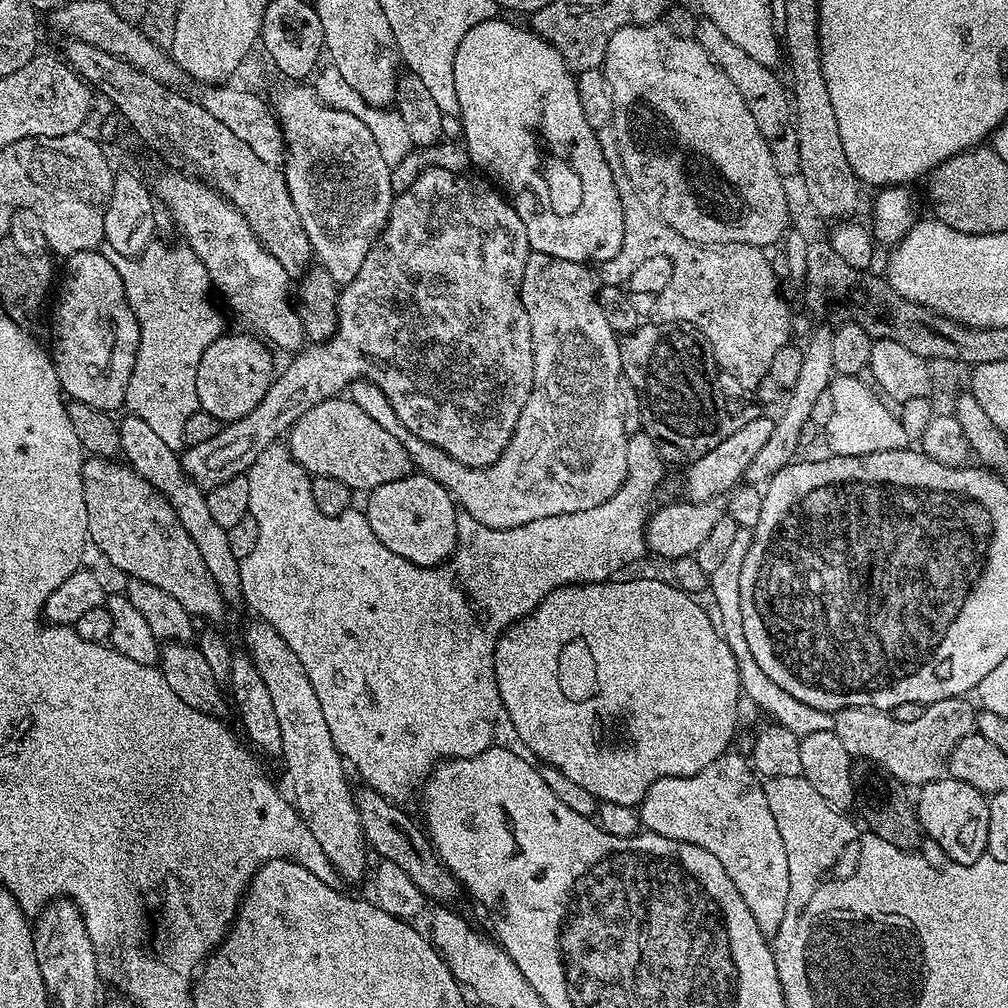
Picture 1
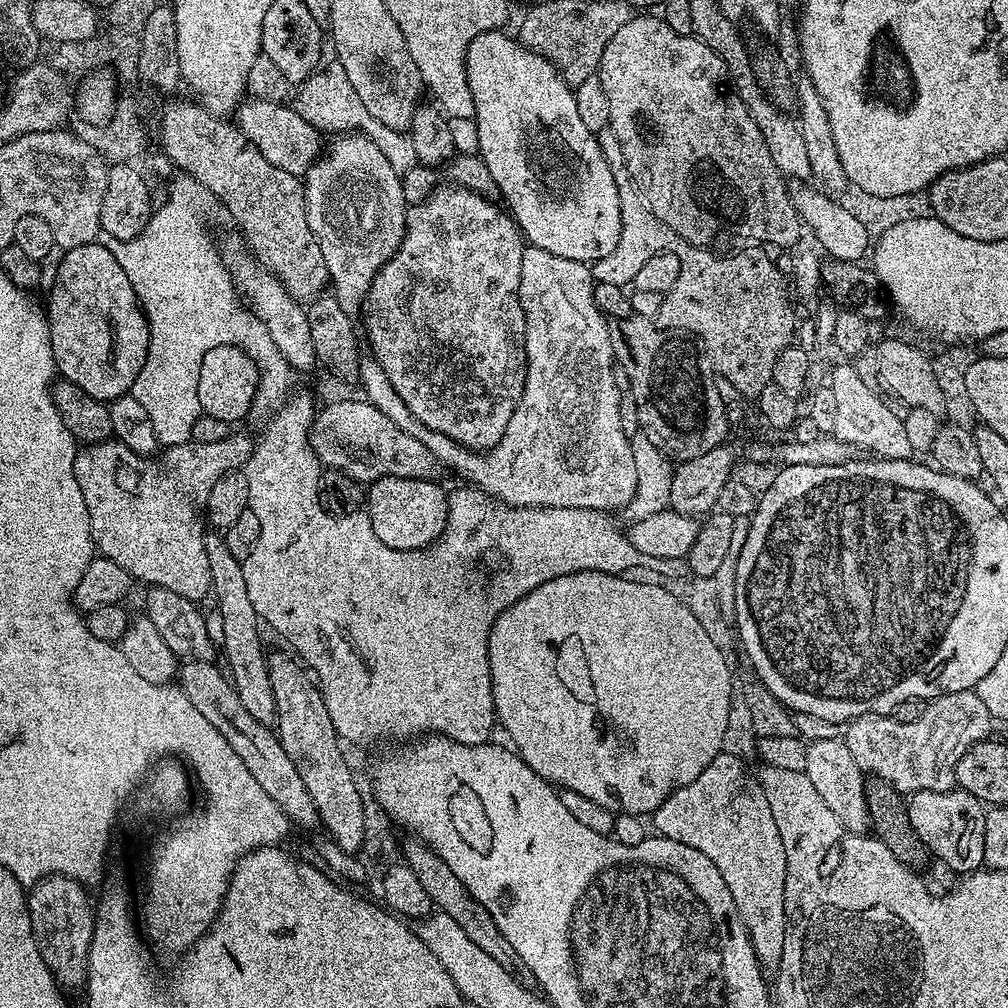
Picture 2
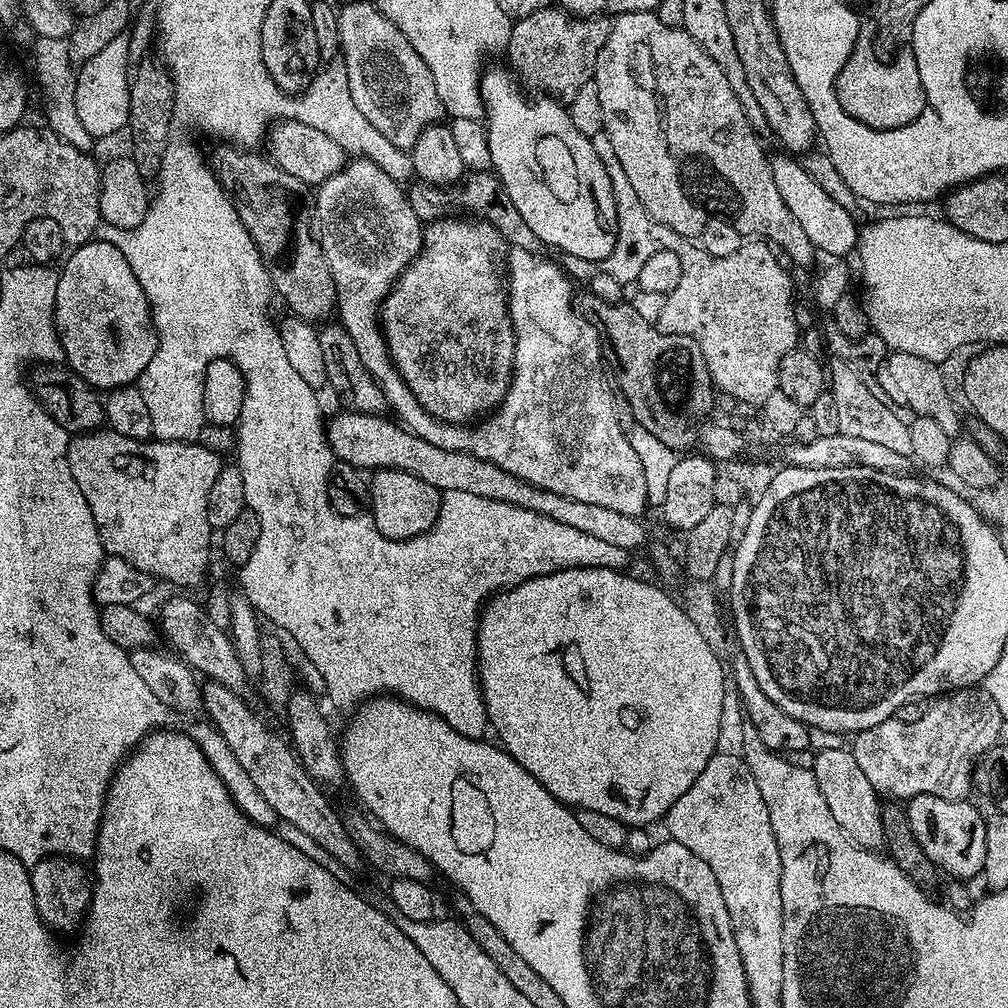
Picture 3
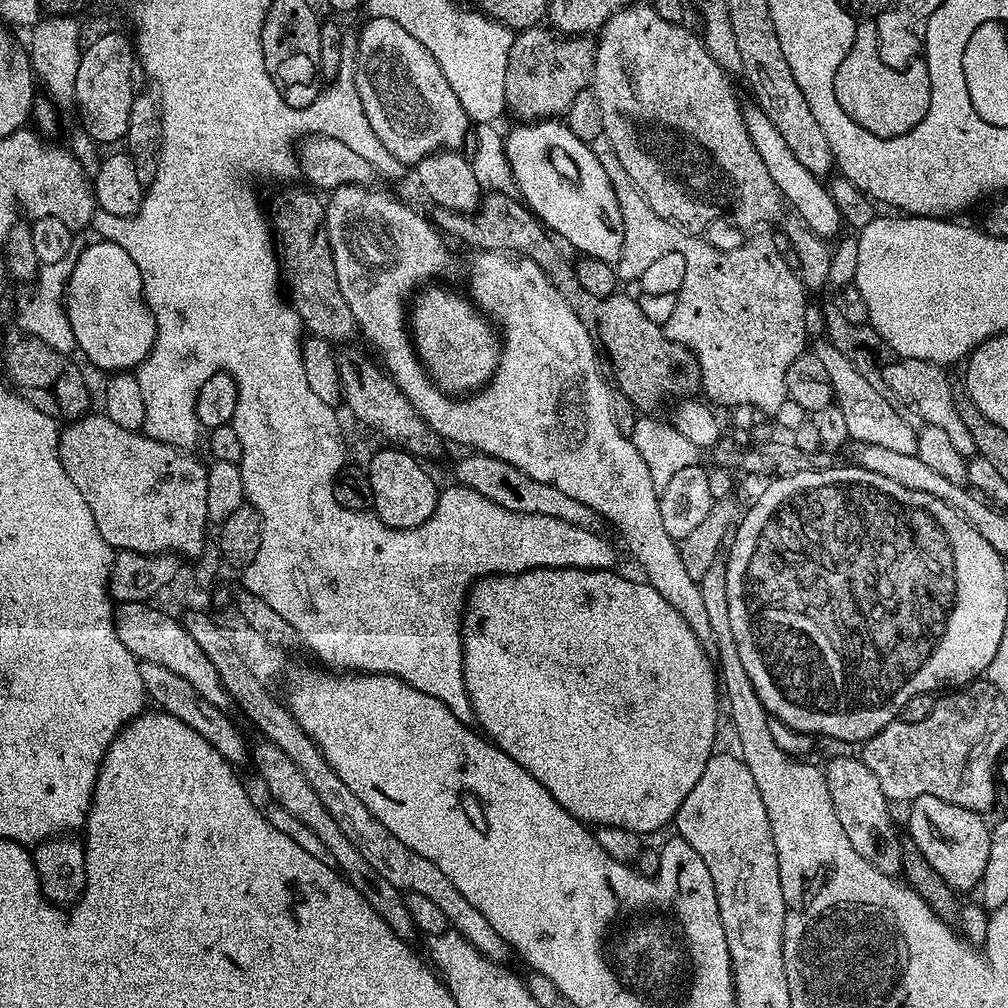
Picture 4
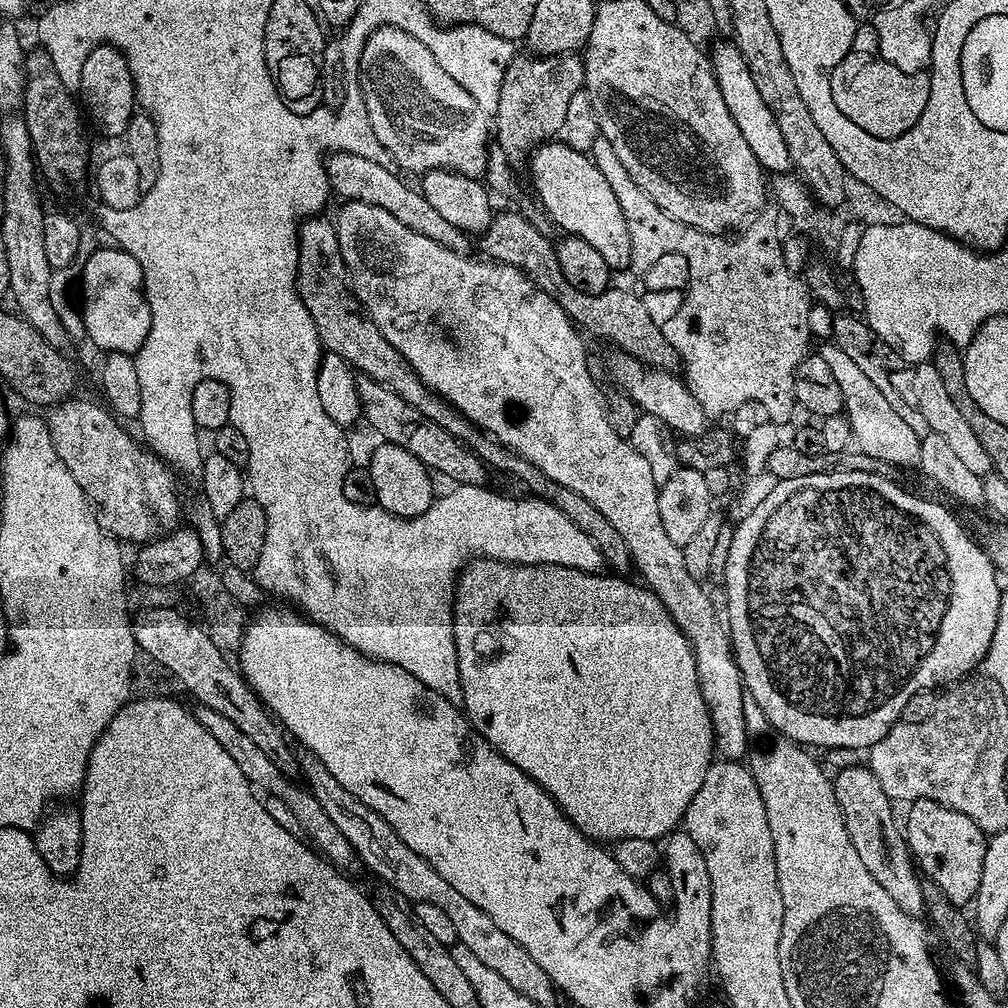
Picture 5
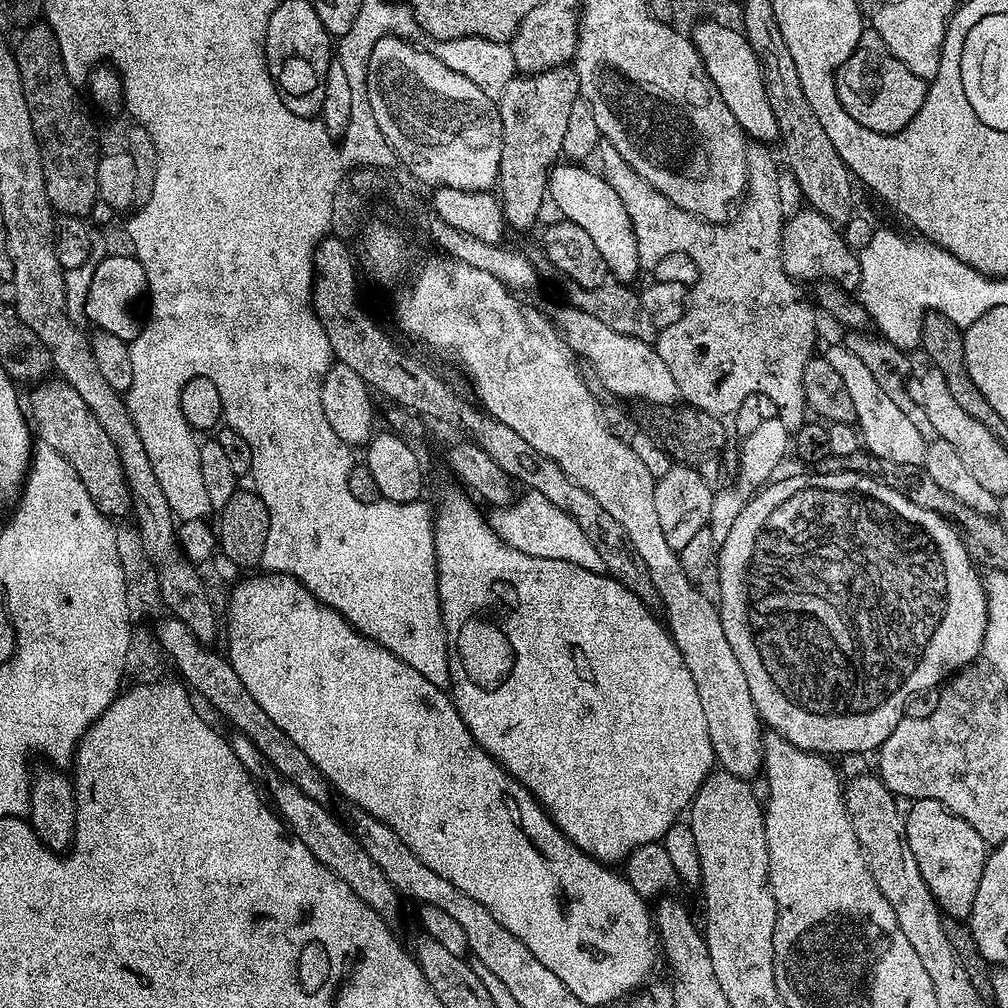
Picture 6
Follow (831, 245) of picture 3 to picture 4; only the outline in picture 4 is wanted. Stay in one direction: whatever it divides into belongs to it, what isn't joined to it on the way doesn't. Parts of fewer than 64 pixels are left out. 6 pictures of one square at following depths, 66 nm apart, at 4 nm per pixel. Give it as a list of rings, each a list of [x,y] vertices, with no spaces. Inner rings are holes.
[[[755,106],[745,107],[744,125],[750,134],[750,142],[754,142],[754,150],[758,150],[758,155],[762,157],[762,162],[766,166],[770,178],[774,178],[774,186],[787,203],[788,200],[792,203],[793,210],[800,215],[797,217],[815,236],[821,238],[839,237],[842,232],[839,208],[835,204],[834,198],[831,197],[825,181],[821,177],[810,174],[810,170],[806,170],[806,166],[802,166],[802,162],[798,162],[798,158],[794,158],[790,146],[786,146],[782,134],[778,134],[774,122],[770,122],[770,118],[766,118],[762,109]]]

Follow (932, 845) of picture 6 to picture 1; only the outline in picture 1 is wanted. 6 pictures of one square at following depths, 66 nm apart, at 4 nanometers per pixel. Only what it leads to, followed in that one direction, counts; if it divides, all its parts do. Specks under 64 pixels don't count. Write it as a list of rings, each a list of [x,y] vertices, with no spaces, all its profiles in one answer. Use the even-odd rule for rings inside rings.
[[[951,778],[931,780],[919,792],[920,797],[915,797],[914,807],[923,835],[927,839],[929,836],[953,864],[973,864],[981,860],[988,851],[990,826],[990,810],[984,793],[974,790],[974,786],[966,782]]]

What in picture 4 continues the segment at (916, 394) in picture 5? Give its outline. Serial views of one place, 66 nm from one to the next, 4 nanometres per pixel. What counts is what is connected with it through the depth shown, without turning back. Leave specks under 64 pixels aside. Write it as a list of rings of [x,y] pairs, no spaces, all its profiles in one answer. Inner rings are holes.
[[[899,358],[884,364],[882,368],[885,386],[888,387],[891,395],[896,398],[903,398],[909,405],[914,406],[916,412],[924,419],[925,424],[938,426],[941,430],[946,430],[946,434],[950,437],[950,443],[965,458],[971,458],[976,455],[974,438],[970,438],[970,430],[966,430],[962,418],[958,418],[958,410],[952,400],[954,385],[948,381],[948,376],[944,372],[947,371],[939,364]]]

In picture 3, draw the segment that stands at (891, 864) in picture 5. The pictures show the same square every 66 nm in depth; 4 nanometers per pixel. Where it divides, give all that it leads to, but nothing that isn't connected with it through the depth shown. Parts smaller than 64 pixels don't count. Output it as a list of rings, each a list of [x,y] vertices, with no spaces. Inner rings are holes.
[[[844,747],[816,752],[816,761],[811,770],[818,782],[818,790],[822,790],[822,798],[826,798],[826,806],[830,806],[830,814],[834,814],[834,822],[842,826],[844,833],[859,848],[883,849],[884,831],[880,817],[882,800],[876,788],[870,786],[870,781],[858,767],[858,762],[854,762],[852,751]]]

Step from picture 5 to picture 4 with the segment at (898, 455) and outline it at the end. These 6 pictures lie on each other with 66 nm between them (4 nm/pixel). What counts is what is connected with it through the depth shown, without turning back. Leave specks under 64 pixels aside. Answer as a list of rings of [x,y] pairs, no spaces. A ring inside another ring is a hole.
[[[820,338],[811,345],[811,355],[826,366],[826,374],[830,374],[834,403],[841,408],[843,417],[853,441],[874,446],[887,446],[890,450],[898,450],[902,454],[916,454],[918,450],[917,431],[906,426],[895,409],[895,403],[889,397],[883,397],[866,382],[862,374],[854,367],[849,358],[842,354],[836,346],[826,338]]]

